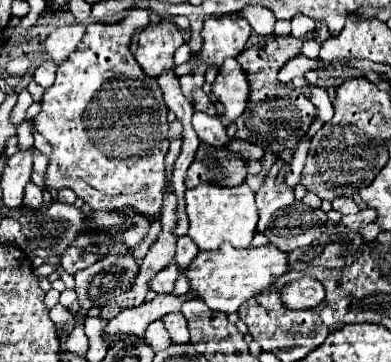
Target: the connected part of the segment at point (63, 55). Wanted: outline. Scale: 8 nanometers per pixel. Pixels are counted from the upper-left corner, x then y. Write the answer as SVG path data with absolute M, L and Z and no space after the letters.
M69 25L69 27L57 27L47 39L45 39L45 53L57 63L67 59L75 47L79 45L79 39L83 37L85 25Z

